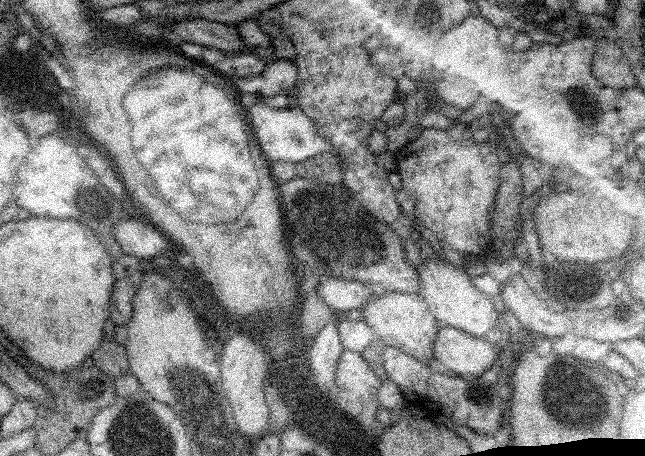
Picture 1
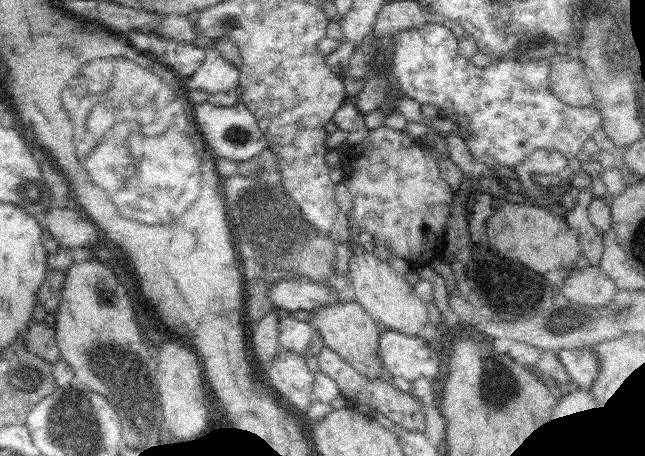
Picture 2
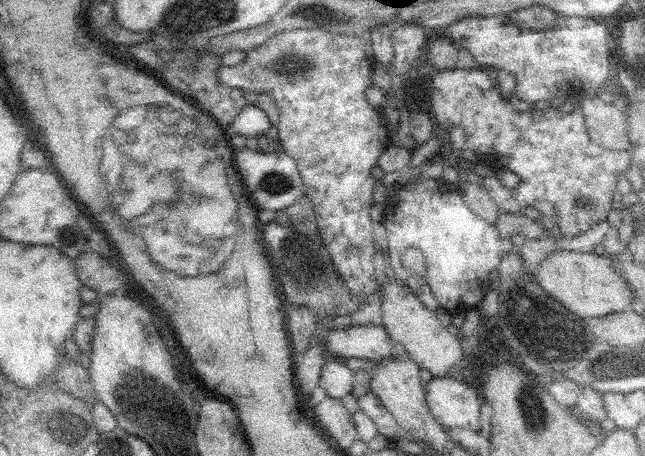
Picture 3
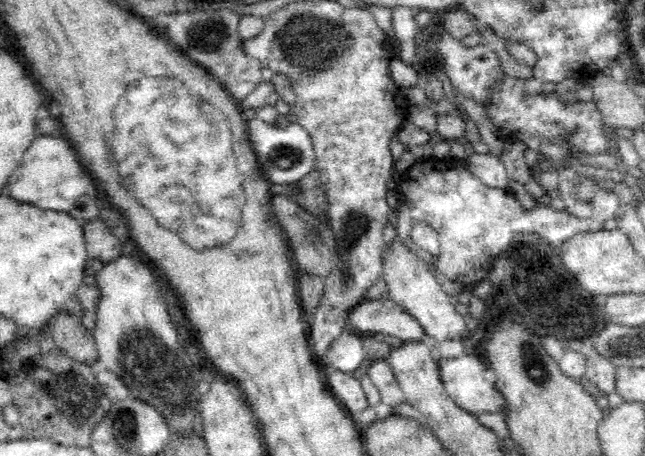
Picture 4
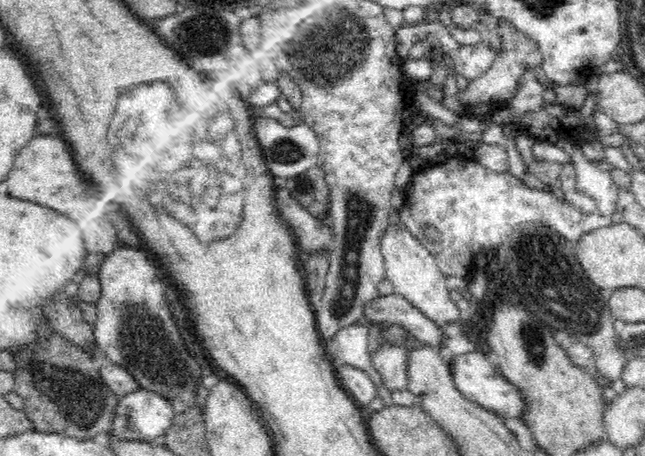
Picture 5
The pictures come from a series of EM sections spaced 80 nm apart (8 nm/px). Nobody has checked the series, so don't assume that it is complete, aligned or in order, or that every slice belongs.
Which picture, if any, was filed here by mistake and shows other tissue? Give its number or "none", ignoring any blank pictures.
none

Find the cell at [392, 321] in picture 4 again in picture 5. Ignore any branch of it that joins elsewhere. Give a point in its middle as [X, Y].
[387, 311]

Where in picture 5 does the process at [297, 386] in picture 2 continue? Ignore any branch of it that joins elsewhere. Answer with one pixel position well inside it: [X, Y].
[354, 381]

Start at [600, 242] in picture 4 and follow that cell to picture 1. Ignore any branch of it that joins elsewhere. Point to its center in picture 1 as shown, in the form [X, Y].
[571, 227]

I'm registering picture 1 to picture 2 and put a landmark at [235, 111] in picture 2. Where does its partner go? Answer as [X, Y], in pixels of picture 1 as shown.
[292, 113]

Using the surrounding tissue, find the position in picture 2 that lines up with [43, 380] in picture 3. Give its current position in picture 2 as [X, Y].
[3, 330]

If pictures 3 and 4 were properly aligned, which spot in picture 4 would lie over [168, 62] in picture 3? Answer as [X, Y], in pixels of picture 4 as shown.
[181, 34]

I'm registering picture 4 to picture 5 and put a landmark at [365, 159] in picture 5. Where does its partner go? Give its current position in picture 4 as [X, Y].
[361, 163]

